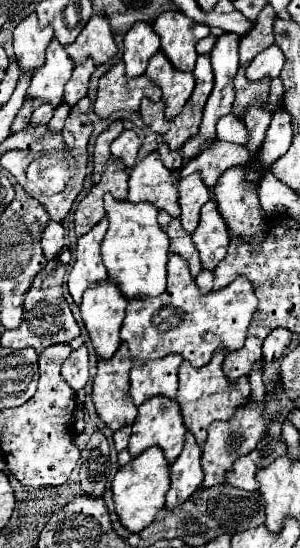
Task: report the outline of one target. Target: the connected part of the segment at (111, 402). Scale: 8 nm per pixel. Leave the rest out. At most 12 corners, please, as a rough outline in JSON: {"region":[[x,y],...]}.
{"region":[[126,344],[98,362],[92,400],[112,432],[130,426],[134,364]]}

